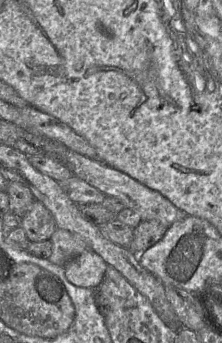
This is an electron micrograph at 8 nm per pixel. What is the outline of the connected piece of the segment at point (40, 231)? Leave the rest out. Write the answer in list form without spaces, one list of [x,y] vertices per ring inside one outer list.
[[[35,199],[21,218],[21,227],[30,242],[38,242],[50,239],[56,230],[56,223],[50,211]]]

